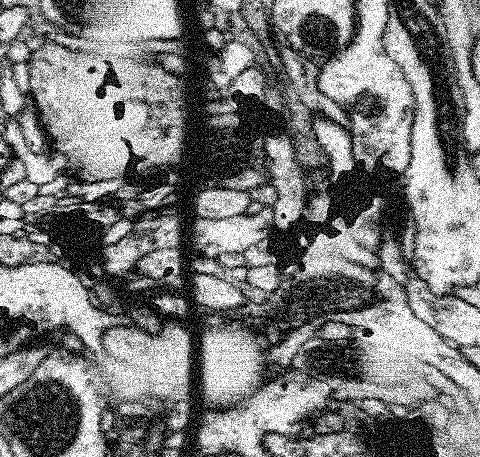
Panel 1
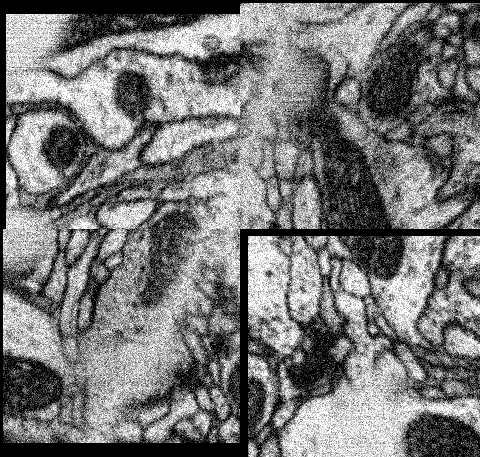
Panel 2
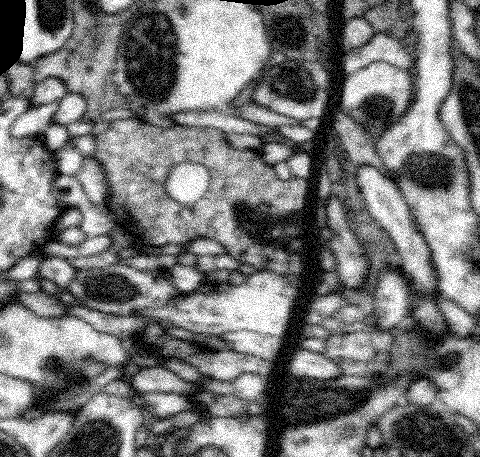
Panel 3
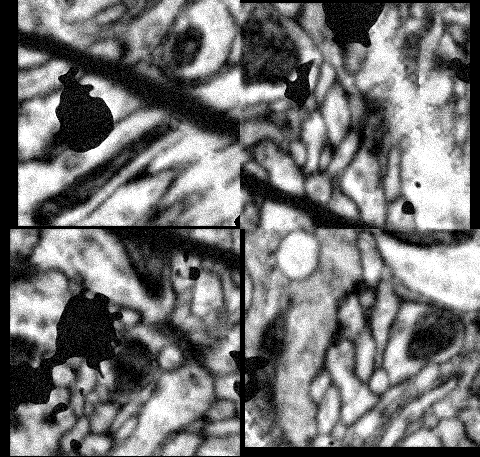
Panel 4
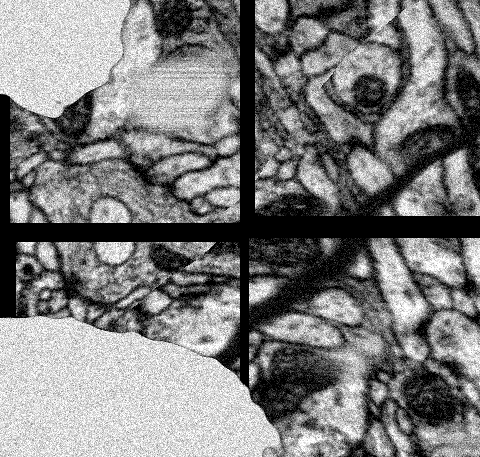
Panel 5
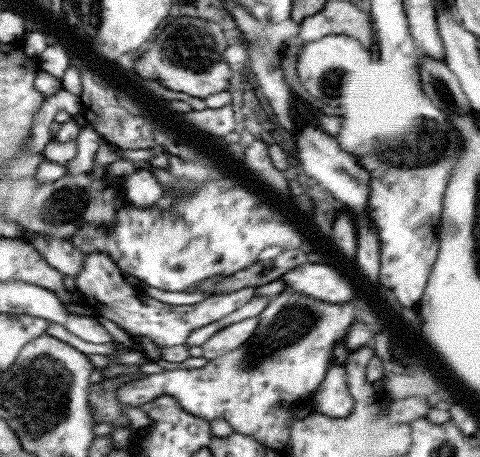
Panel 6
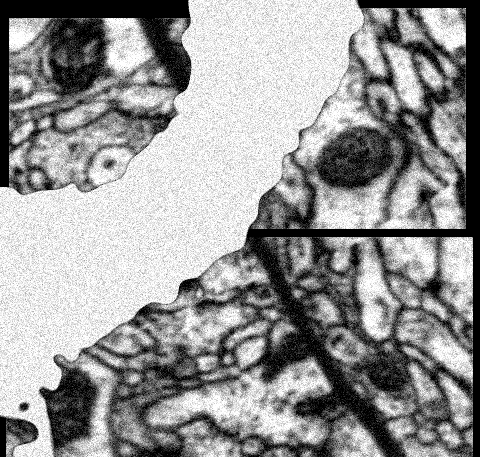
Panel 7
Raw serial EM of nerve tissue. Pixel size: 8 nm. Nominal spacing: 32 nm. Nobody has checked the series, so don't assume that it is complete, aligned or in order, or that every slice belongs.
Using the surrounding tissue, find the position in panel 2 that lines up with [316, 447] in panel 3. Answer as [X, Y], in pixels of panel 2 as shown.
[403, 189]

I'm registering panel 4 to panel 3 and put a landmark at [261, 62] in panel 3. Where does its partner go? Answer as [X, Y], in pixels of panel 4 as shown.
[457, 306]

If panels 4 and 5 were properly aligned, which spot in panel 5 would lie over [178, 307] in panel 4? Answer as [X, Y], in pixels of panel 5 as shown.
[355, 338]

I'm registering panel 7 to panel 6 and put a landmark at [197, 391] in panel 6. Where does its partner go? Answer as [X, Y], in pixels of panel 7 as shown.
[234, 404]

